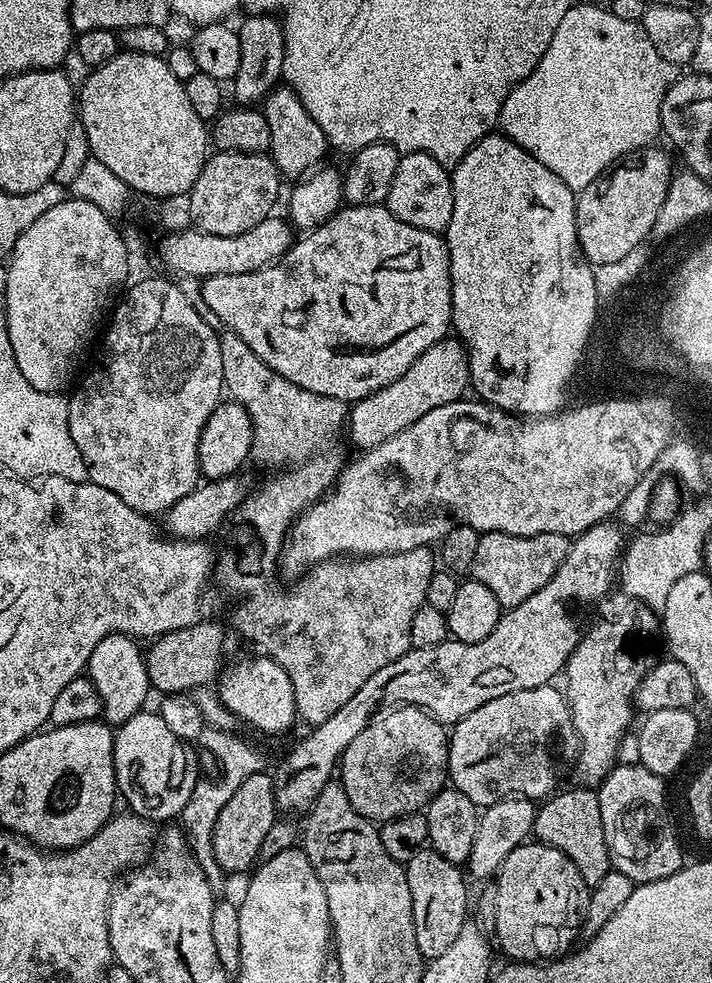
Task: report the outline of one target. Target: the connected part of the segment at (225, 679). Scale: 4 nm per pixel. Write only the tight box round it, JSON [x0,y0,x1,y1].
[218,654,297,736]

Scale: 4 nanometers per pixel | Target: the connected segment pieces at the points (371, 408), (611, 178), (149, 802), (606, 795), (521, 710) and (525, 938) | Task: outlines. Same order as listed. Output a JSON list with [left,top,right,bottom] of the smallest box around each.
[[346,338,469,450],[576,146,674,266],[112,711,201,822],[598,764,686,885],[448,684,580,806],[494,842,590,962]]

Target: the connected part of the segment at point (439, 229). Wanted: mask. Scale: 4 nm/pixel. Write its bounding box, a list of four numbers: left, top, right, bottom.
[386,152,456,234]

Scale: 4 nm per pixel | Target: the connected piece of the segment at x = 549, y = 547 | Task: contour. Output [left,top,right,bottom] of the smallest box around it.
[471,532,569,610]

